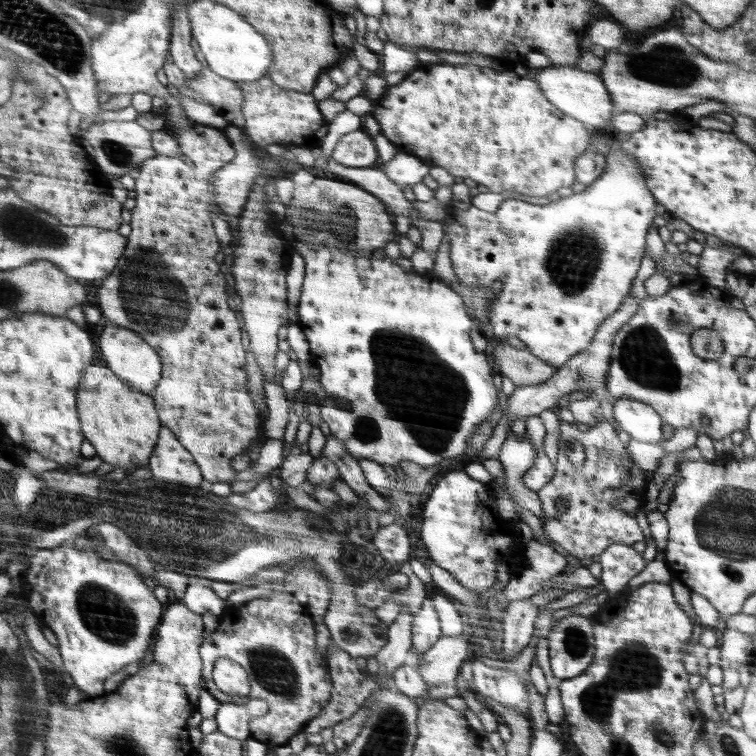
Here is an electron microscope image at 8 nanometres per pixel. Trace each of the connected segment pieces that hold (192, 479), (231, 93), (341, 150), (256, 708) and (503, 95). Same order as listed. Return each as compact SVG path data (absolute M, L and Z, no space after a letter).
M163 425L148 466L154 480L196 488L204 478L193 454L178 440L175 433L170 432L170 428Z
M204 68L197 78L186 78L184 85L192 89L194 98L202 96L208 105L228 124L242 128L245 124L242 106L244 94L233 80L221 78Z
M360 128L344 134L334 147L331 157L339 164L362 168L368 164L374 166L374 162L378 160L378 152L376 152L376 145L374 145L372 136Z
M252 699L246 704L221 703L216 716L217 730L224 736L244 742L250 737L249 724L252 717L262 716L268 712L264 700Z
M448 63L417 67L400 84L389 86L379 101L372 116L380 124L382 136L396 145L398 152L420 158L429 168L440 166L454 177L470 178L498 194L516 192L541 197L572 186L574 162L588 148L590 140L583 122L556 108L541 92L537 81L502 67L494 70Z

